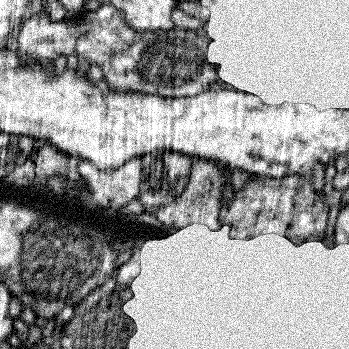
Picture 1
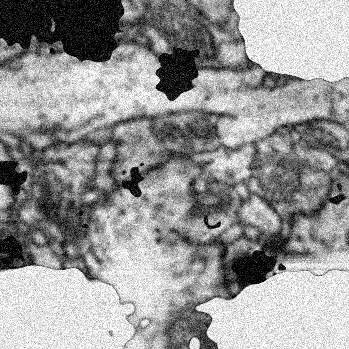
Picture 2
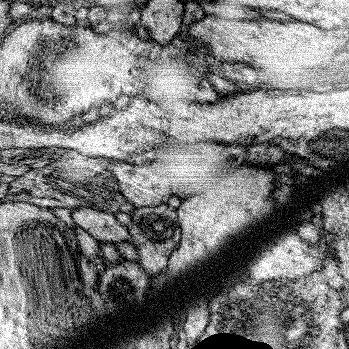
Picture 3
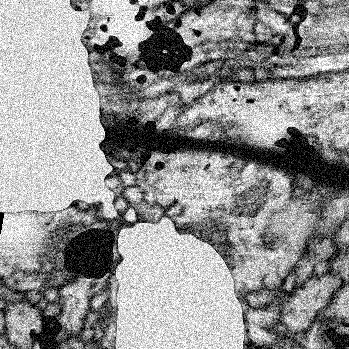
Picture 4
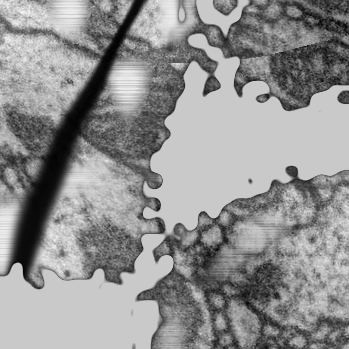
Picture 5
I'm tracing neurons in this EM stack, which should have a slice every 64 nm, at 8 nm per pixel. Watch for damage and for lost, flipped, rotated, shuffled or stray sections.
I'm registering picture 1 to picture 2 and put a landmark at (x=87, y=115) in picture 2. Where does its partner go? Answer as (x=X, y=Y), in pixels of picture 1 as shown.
(x=262, y=152)

